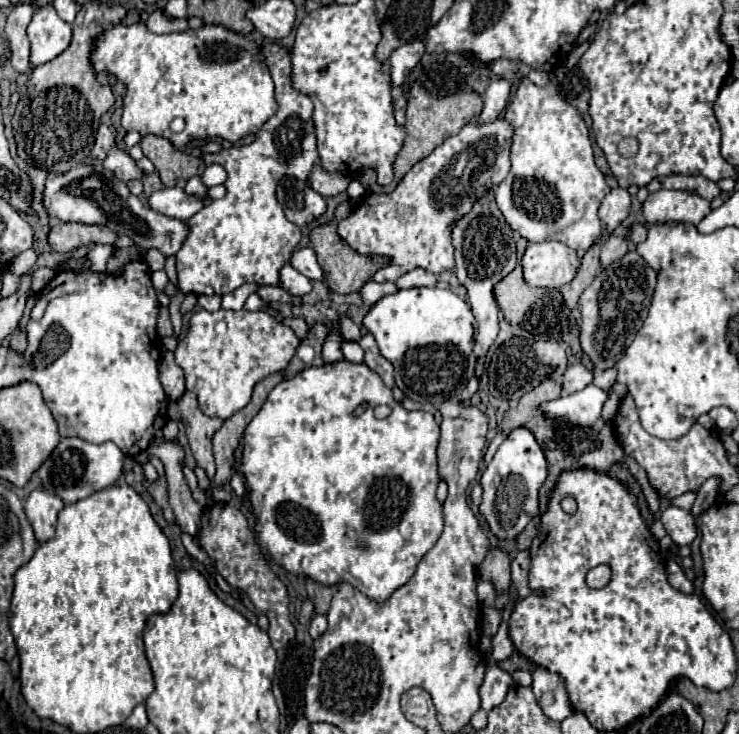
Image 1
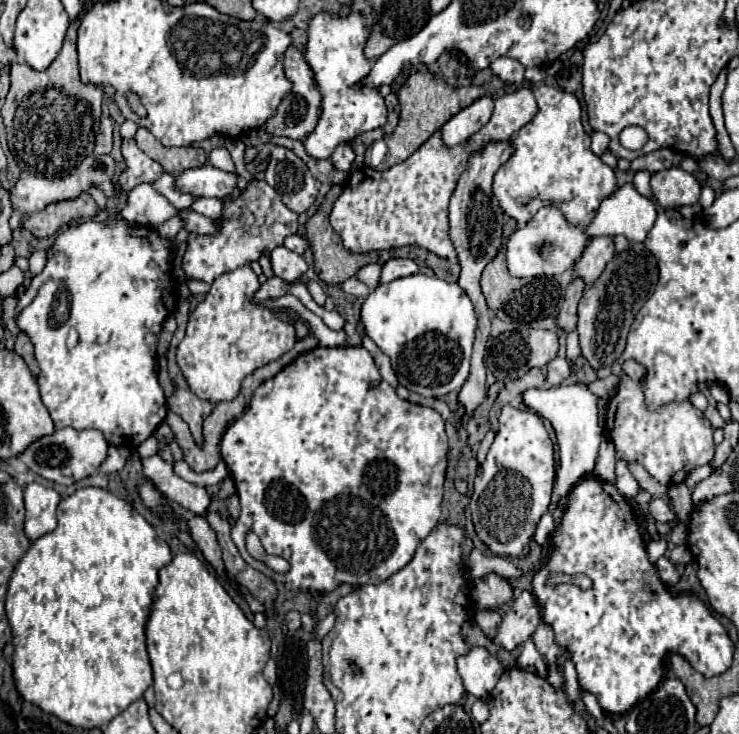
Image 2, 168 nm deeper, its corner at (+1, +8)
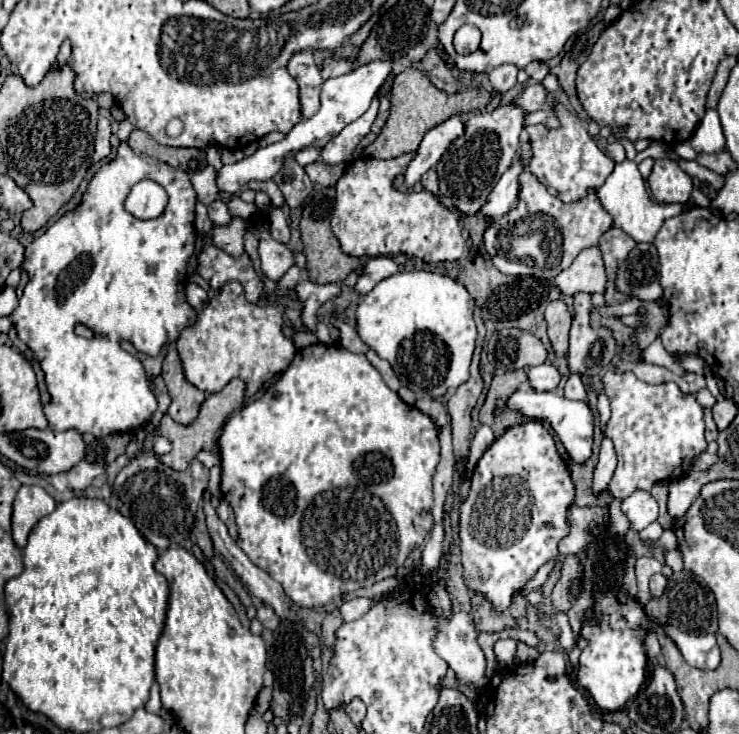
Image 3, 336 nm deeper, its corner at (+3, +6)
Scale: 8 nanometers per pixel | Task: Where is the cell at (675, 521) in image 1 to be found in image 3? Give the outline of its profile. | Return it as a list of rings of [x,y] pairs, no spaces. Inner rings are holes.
[[[635,491],[631,497],[627,497],[621,505],[623,513],[629,517],[631,527],[635,531],[645,529],[649,523],[657,521],[659,517],[659,505],[655,497],[647,491]]]

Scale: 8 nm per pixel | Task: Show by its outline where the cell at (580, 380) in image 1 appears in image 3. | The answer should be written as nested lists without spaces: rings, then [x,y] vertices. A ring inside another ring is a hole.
[[[543,363],[543,365],[537,365],[537,367],[531,367],[527,371],[529,375],[529,383],[533,389],[537,391],[553,391],[559,381],[561,381],[561,375],[557,371],[557,367],[553,363]]]

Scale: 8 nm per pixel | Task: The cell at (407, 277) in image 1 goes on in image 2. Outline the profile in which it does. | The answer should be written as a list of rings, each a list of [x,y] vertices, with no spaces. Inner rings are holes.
[[[389,259],[387,263],[381,265],[379,283],[389,283],[389,281],[393,281],[393,279],[413,275],[413,273],[417,273],[417,271],[419,271],[419,269],[417,269],[415,261],[411,261],[411,259]]]

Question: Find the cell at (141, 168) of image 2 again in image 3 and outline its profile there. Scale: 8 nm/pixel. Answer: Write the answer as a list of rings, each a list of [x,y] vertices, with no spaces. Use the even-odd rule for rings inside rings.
[[[121,143],[117,157],[103,165],[91,179],[81,205],[25,247],[23,269],[29,273],[29,283],[19,299],[19,307],[11,313],[11,321],[15,323],[19,339],[33,351],[45,373],[51,401],[43,405],[43,411],[51,431],[77,429],[79,433],[107,437],[137,431],[153,417],[157,397],[145,375],[145,367],[135,355],[123,351],[119,341],[127,339],[139,353],[153,357],[159,355],[167,341],[177,339],[183,327],[195,321],[195,309],[185,301],[185,267],[195,251],[195,203],[197,197],[187,173],[171,169],[167,163],[151,157],[137,155],[127,143]],[[141,179],[157,181],[169,195],[165,213],[151,221],[141,221],[123,209],[127,193]],[[77,325],[89,327],[95,339],[79,337],[75,333]]]

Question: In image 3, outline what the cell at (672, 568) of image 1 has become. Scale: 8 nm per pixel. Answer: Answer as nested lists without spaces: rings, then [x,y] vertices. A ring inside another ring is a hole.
[[[655,573],[651,577],[651,583],[649,583],[649,589],[651,589],[653,597],[659,597],[665,591],[665,587],[667,587],[667,577],[663,573]]]

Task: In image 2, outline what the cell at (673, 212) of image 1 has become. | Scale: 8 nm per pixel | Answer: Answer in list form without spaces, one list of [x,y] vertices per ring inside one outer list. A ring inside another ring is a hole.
[[[669,167],[653,173],[651,189],[655,199],[663,207],[693,205],[699,201],[701,195],[699,181],[691,173],[683,171],[681,167]]]

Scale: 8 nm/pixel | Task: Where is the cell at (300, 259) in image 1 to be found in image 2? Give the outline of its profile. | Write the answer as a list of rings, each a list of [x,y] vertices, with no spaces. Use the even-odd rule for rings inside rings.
[[[293,235],[293,237],[287,237],[283,245],[285,245],[287,249],[291,249],[291,251],[299,253],[299,255],[301,255],[301,253],[307,249],[307,241],[305,241],[303,237],[297,237],[297,235]]]

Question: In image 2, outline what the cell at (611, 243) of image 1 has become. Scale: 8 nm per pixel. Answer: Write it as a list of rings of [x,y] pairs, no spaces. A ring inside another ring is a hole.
[[[597,237],[591,239],[591,243],[585,247],[583,255],[577,259],[573,267],[573,277],[579,277],[585,281],[585,287],[589,283],[595,283],[605,269],[605,265],[613,259],[615,249],[613,249],[613,239],[611,237]]]

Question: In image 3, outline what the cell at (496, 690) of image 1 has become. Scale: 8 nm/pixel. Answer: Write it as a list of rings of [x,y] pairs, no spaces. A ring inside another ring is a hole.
[[[457,611],[451,619],[439,617],[439,641],[435,641],[435,651],[455,671],[457,681],[471,689],[483,689],[489,683],[489,677],[485,673],[485,655],[479,647],[477,635],[479,635],[479,631],[475,627],[473,615],[469,615],[465,611]]]

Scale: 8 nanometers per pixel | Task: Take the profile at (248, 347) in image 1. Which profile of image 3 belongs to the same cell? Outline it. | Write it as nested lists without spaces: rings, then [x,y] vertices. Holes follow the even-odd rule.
[[[227,281],[217,295],[205,303],[195,323],[185,327],[177,339],[185,379],[203,393],[219,393],[233,377],[239,377],[257,393],[269,377],[283,373],[297,353],[293,341],[281,331],[281,319],[283,315],[277,307],[251,305],[245,299],[243,285],[239,281]]]

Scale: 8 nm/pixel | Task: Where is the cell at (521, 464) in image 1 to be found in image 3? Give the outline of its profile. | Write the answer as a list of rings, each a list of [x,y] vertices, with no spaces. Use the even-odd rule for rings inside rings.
[[[527,421],[509,427],[479,459],[473,477],[471,491],[461,505],[461,559],[465,571],[465,583],[469,589],[483,593],[495,611],[507,609],[515,591],[537,573],[541,565],[553,559],[557,543],[567,535],[567,509],[573,501],[573,481],[565,461],[557,455],[555,441],[541,421]]]

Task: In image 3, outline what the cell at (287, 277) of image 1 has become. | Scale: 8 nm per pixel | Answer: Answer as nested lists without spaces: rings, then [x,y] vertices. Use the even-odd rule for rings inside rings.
[[[261,225],[249,227],[251,231],[259,231],[259,257],[261,257],[261,269],[263,273],[273,279],[279,281],[287,269],[291,265],[295,265],[295,257],[291,253],[291,249],[279,241],[275,241]]]

